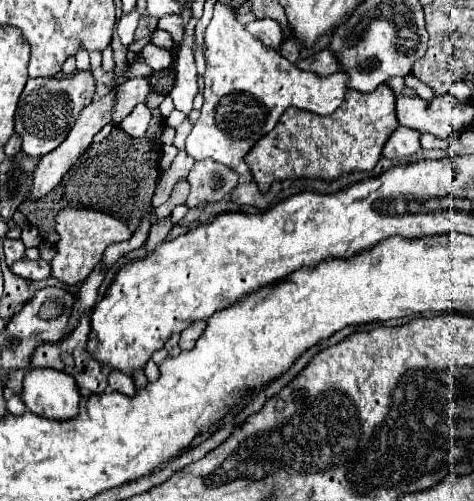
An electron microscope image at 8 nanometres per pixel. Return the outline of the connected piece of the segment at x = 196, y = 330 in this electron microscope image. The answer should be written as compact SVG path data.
M194 321L190 327L186 327L182 333L180 333L180 349L188 351L194 347L194 343L198 341L198 337L202 335L206 323L204 321Z

